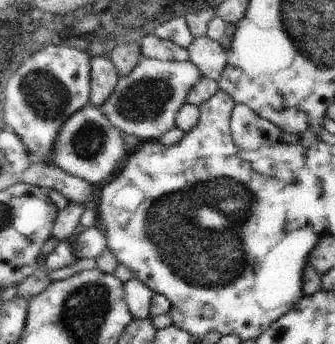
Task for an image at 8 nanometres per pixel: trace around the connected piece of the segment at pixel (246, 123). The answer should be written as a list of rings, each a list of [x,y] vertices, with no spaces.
[[[235,104],[229,126],[231,126],[231,136],[235,146],[247,152],[259,150],[265,144],[273,146],[279,142],[283,134],[281,128],[277,128],[269,120],[263,120],[245,104]]]

